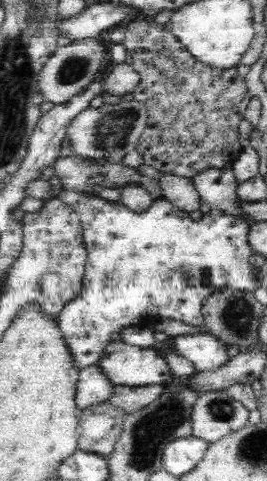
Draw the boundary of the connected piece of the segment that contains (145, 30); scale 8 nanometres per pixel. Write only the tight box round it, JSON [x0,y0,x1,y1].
[123,19,251,178]

